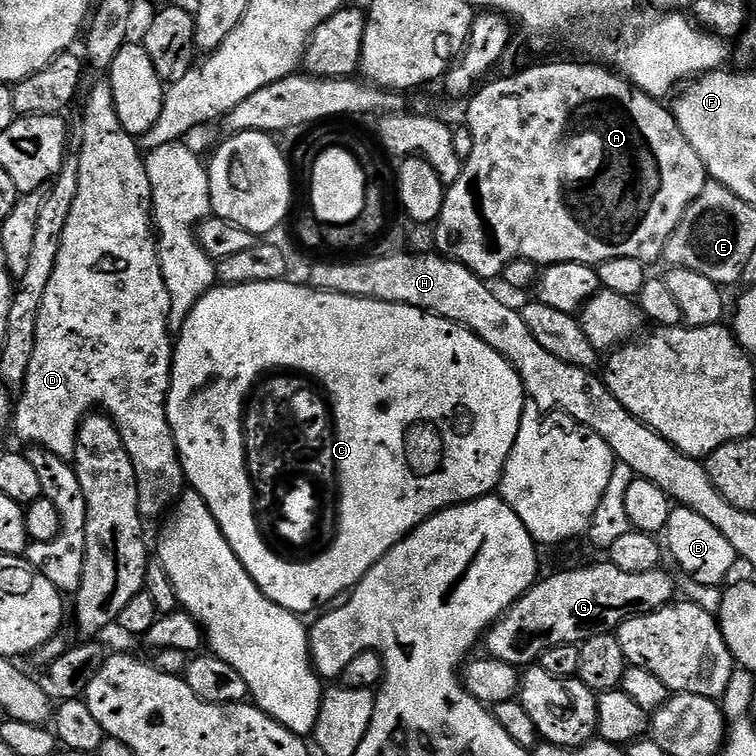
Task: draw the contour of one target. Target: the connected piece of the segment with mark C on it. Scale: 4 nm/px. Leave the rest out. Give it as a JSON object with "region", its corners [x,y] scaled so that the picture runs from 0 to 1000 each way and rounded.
{"region":[[[373,369],[362,373],[341,373],[340,376],[283,378],[261,399],[257,410],[251,410],[241,437],[231,446],[228,462],[228,504],[222,517],[222,557],[225,558],[225,569],[230,574],[230,585],[238,602],[247,644],[262,652],[272,664],[272,669],[278,669],[278,680],[283,680],[299,717],[304,717],[304,722],[310,728],[315,743],[320,743],[325,759],[331,759],[331,765],[336,765],[336,770],[344,776],[347,786],[352,786],[352,791],[357,791],[378,807],[403,812],[402,810],[415,808],[422,799],[435,798],[434,800],[438,800],[440,798],[438,794],[443,788],[451,787],[450,790],[454,790],[456,784],[470,778],[476,766],[521,721],[528,720],[534,710],[541,709],[553,694],[563,690],[574,680],[579,680],[587,672],[598,672],[602,667],[615,667],[639,656],[652,655],[660,647],[661,634],[669,616],[669,606],[675,606],[675,595],[680,595],[680,579],[685,579],[685,563],[690,558],[696,525],[690,505],[675,484],[675,479],[669,479],[669,474],[664,474],[664,468],[659,468],[659,463],[643,458],[643,452],[638,452],[638,447],[632,447],[622,435],[611,433],[610,429],[602,429],[598,423],[577,418],[571,413],[561,413],[548,405],[517,402],[509,397],[485,397],[481,392],[426,386],[411,378],[401,381],[397,376],[381,374],[380,369]]]}

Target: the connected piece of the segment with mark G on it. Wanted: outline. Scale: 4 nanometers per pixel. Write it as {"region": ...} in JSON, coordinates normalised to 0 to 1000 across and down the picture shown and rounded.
{"region":[[[807,743],[798,745],[783,746],[779,751],[759,751],[754,757],[735,757],[731,762],[721,761],[710,766],[704,779],[646,832],[644,866],[652,873],[663,873],[671,878],[704,881],[713,874],[717,864],[733,854],[745,852],[766,854],[787,841],[813,837],[820,825],[833,816],[852,815],[856,810],[868,810],[872,804],[890,798],[889,782],[893,780],[894,772],[878,754],[866,751],[854,759],[828,759],[828,754],[817,754],[817,749]]]}

